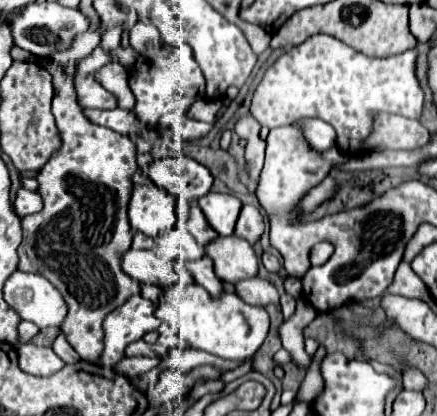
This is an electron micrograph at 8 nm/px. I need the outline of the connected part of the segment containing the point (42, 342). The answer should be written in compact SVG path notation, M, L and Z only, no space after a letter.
M45 328L45 330L41 330L35 338L33 338L33 342L35 344L39 344L39 346L51 346L53 344L53 340L57 338L57 328Z

